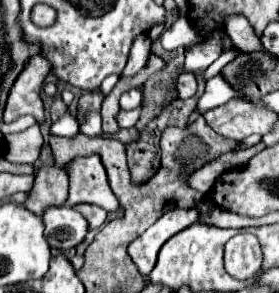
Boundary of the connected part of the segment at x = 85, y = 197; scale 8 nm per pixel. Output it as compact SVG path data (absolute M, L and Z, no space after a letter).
M74 157L68 163L68 177L70 177L70 193L66 199L68 207L78 203L92 203L104 207L106 211L116 211L120 207L116 195L112 193L104 165L100 157Z

